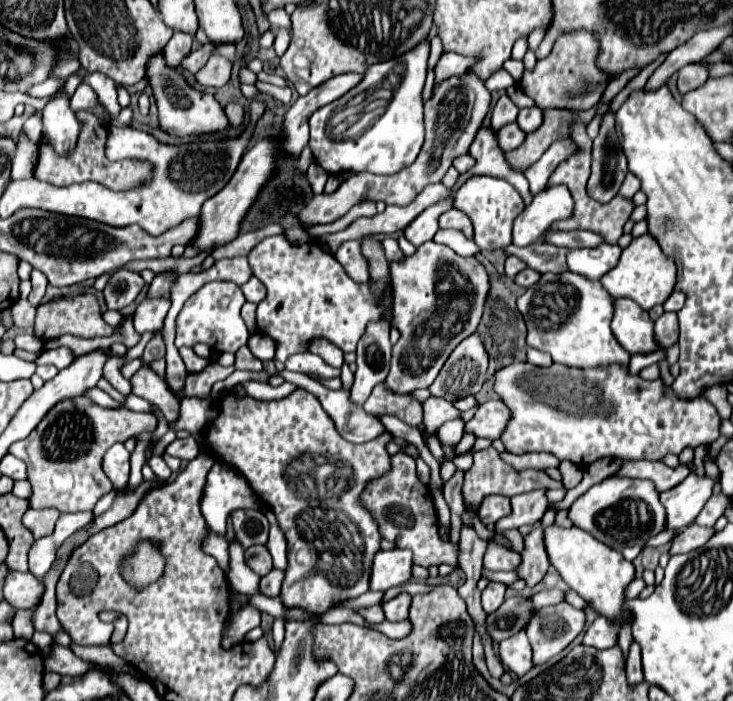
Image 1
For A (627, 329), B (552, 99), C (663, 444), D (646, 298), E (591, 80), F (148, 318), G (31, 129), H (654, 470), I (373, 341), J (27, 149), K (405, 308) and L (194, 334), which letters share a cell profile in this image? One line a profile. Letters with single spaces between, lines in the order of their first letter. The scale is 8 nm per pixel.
A
B E
C
D
F
G
H
I
J
K
L

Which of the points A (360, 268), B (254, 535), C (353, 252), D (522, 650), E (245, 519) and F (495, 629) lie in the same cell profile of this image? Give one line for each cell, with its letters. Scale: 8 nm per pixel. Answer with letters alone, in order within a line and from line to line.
A C
B E
D
F

